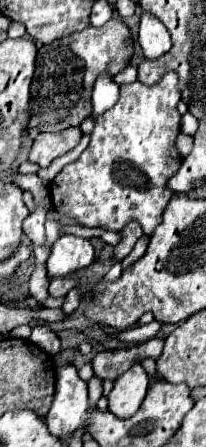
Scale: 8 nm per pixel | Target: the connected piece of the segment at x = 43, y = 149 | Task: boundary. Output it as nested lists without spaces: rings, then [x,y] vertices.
[[[69,127],[59,133],[39,133],[33,141],[29,161],[39,163],[39,167],[47,167],[53,159],[73,149],[79,143],[79,139],[81,139],[79,127]]]

